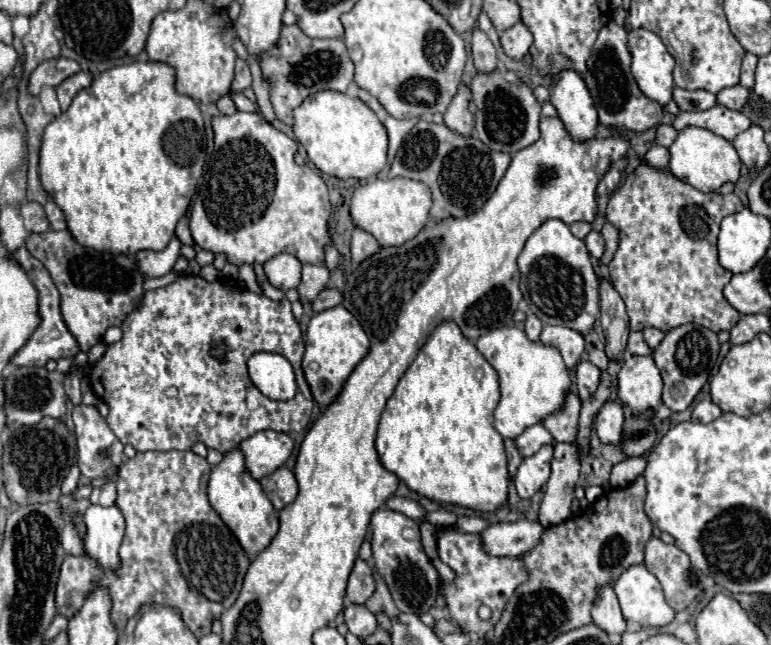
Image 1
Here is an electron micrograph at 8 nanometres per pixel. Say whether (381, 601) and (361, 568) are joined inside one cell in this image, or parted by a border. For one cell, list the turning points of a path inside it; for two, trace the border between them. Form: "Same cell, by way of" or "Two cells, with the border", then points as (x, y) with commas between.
Two cells, with the border (365, 606), (368, 599), (371, 599), (374, 591), (376, 591), (374, 571)

